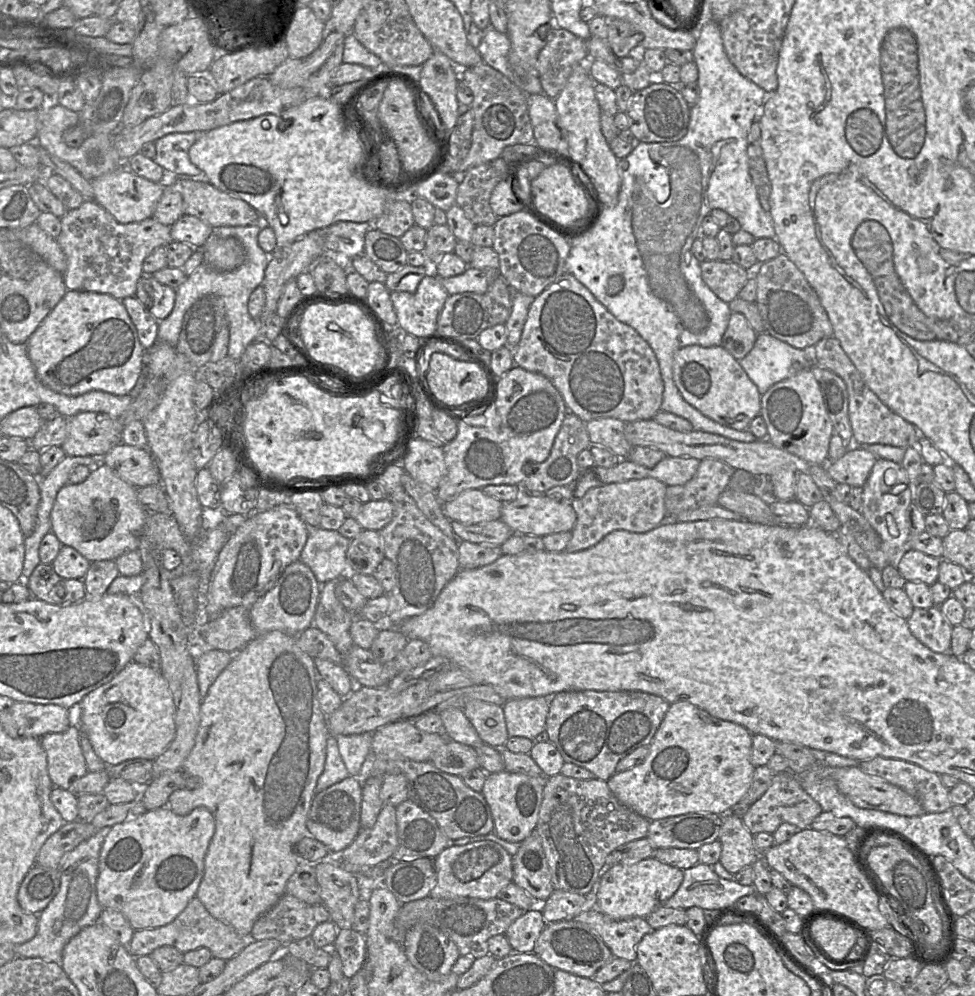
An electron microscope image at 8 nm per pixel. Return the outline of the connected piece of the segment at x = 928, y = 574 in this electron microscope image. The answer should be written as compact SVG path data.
M906 548L894 563L906 581L931 586L938 581L940 560L921 551Z

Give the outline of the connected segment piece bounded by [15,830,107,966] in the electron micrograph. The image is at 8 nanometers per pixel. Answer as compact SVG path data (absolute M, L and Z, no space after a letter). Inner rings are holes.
M98 830L92 837L63 856L58 867L61 873L59 891L38 915L36 935L25 943L15 945L17 957L42 958L46 962L54 962L61 966L62 952L70 939L83 928L99 921L104 908L98 900L97 879L100 853L106 836L106 830Z

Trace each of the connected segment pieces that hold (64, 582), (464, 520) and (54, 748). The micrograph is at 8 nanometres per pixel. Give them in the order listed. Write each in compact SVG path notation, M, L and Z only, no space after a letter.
M39 563L27 579L27 586L33 597L50 604L69 605L86 598L83 580L63 579L51 564Z
M468 489L443 504L443 513L451 521L464 525L499 520L504 503L483 493L481 489Z
M70 726L62 733L49 733L40 739L54 787L72 790L74 783L88 773L80 738L79 727Z

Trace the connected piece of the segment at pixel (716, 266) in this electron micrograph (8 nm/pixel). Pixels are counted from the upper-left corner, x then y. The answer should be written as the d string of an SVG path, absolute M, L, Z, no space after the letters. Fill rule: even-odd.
M706 260L700 268L703 281L726 303L738 297L751 274L731 260Z

